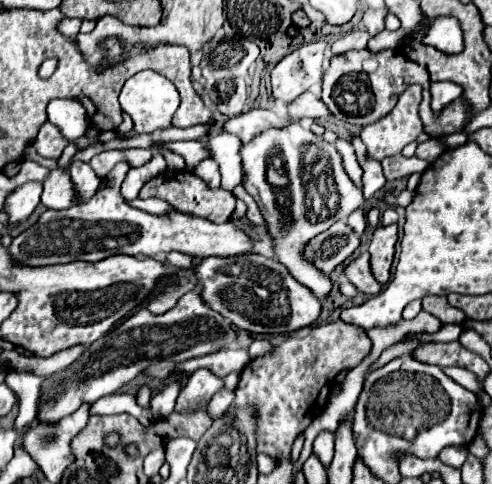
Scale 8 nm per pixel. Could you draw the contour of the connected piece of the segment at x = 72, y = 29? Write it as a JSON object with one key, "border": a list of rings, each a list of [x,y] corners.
{"border":[[[64,17],[60,23],[58,23],[58,31],[69,38],[75,38],[79,33],[80,25],[82,21],[77,18]]]}

